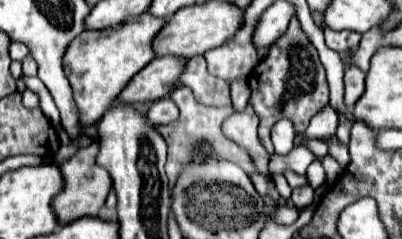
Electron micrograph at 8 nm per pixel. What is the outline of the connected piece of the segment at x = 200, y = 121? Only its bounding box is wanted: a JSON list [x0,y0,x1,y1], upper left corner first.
[157,86,255,186]

